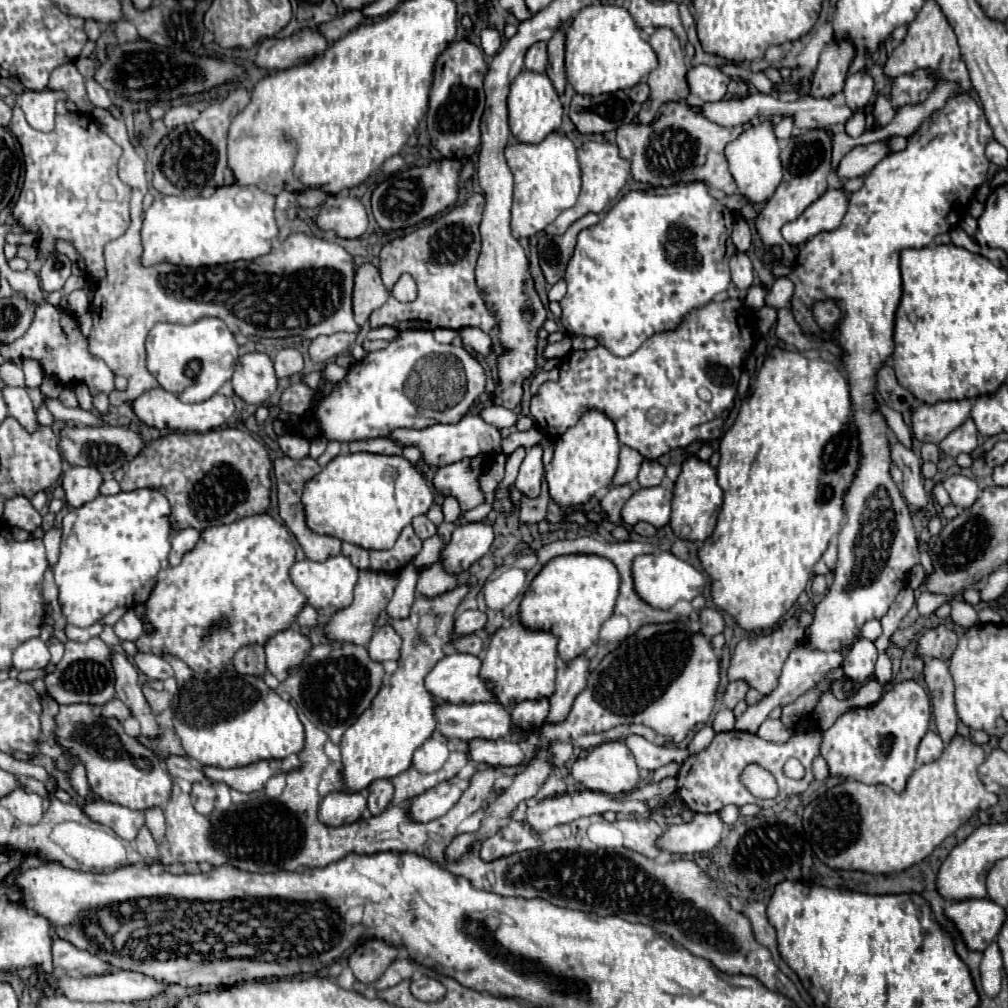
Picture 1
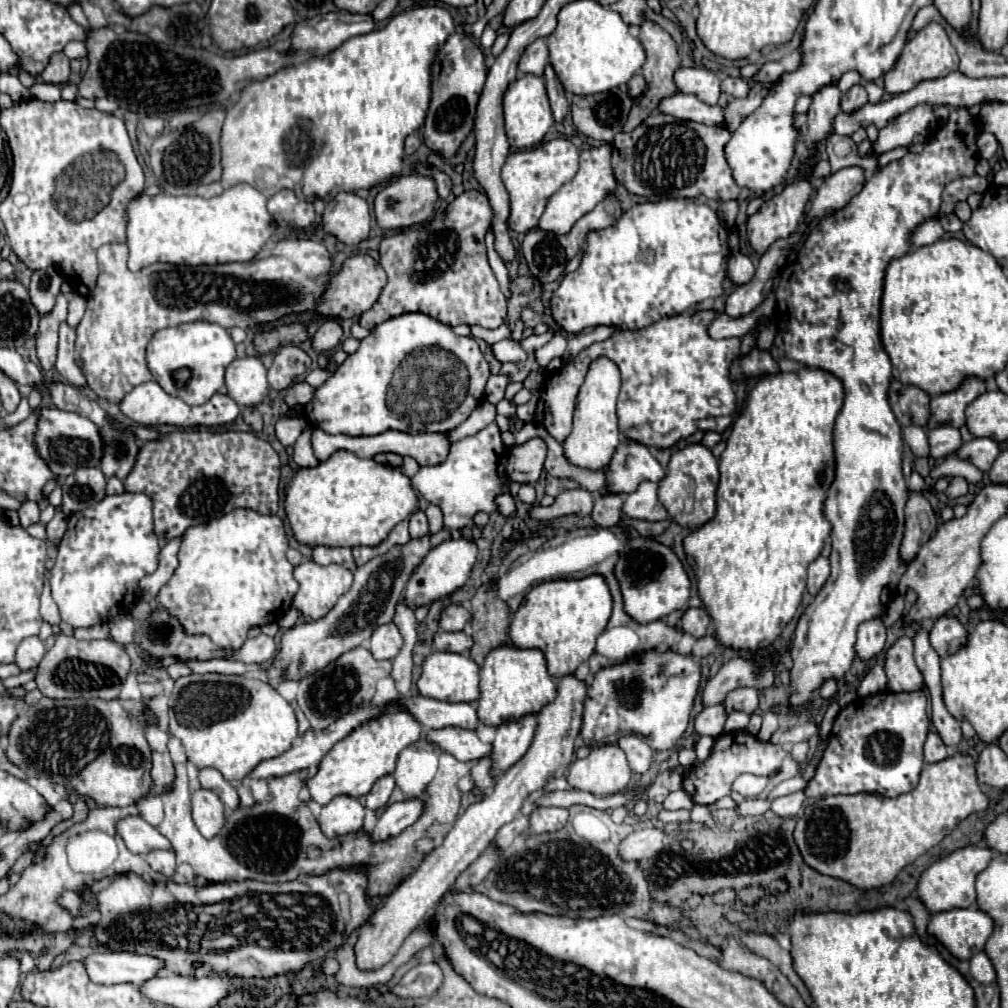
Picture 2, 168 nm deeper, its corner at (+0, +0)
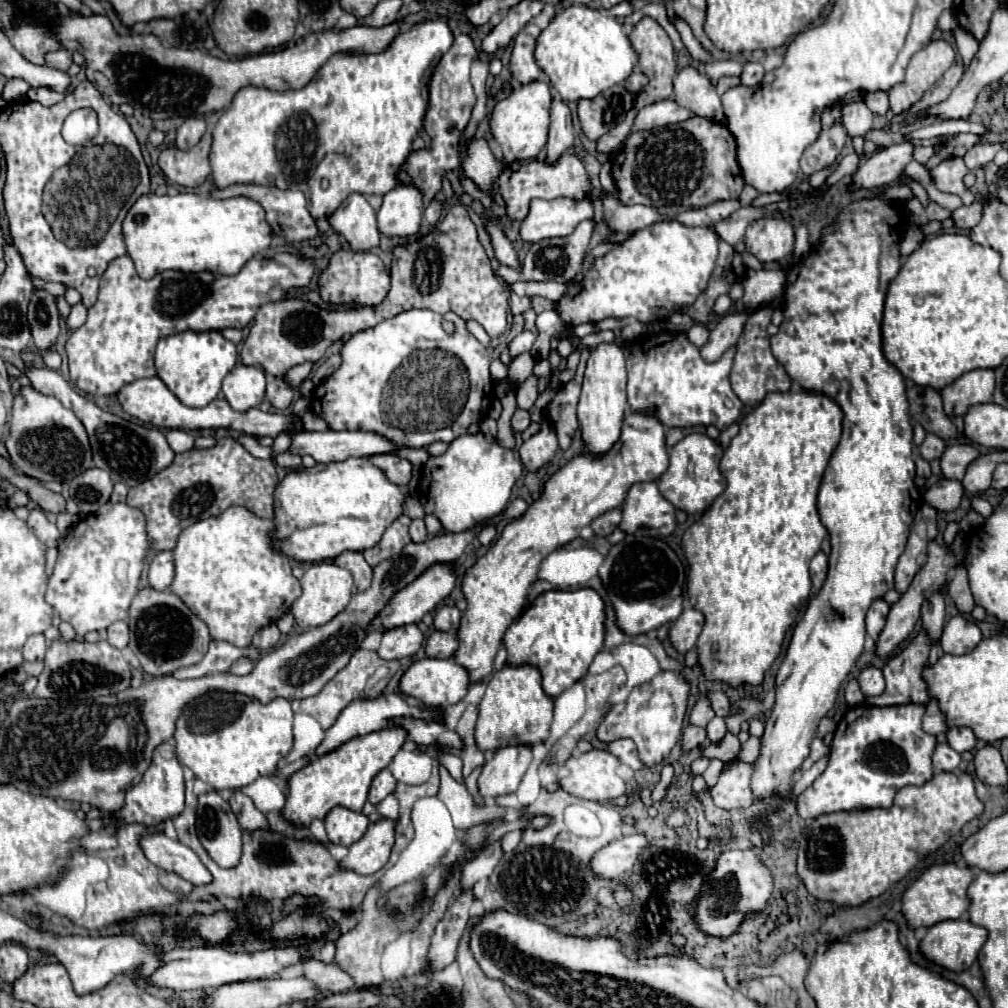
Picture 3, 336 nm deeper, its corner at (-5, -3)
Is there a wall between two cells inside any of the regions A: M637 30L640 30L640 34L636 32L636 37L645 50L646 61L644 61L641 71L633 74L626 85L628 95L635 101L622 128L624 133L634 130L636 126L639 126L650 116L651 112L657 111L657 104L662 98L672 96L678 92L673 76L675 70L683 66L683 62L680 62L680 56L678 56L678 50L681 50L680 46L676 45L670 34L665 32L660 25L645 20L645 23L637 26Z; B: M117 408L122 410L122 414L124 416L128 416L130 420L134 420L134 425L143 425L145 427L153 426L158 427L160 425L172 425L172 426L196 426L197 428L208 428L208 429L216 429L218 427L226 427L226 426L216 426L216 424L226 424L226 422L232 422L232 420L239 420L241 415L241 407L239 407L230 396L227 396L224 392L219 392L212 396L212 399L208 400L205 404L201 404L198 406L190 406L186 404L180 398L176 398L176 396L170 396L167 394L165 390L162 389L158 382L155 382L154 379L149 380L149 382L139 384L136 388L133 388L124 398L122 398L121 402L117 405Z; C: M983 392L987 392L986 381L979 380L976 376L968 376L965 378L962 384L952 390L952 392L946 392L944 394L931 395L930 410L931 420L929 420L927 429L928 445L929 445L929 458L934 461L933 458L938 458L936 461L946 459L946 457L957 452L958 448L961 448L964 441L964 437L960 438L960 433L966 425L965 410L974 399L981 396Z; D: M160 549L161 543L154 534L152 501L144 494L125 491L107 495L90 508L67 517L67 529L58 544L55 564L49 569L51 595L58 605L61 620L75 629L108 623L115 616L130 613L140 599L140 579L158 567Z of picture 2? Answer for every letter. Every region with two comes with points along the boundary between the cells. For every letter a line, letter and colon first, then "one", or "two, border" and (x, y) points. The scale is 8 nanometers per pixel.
A: two, border (640, 71), (646, 88), (635, 100)
B: one
C: two, border (927, 430), (943, 423), (950, 424), (961, 430)
D: one

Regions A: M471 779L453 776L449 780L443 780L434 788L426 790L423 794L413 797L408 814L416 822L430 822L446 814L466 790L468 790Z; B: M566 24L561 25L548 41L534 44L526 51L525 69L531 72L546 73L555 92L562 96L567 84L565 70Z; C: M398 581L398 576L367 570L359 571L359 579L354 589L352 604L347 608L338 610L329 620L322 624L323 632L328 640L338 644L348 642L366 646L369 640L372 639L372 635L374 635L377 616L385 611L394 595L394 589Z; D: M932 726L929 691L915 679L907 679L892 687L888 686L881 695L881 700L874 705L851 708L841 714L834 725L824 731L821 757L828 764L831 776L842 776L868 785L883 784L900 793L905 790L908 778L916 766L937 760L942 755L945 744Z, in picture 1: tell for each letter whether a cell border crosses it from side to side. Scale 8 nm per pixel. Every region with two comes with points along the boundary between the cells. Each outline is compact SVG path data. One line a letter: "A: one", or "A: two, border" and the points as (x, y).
A: one
B: two, border (547, 41), (547, 57), (546, 72)
C: one
D: two, border (931, 728), (921, 738), (917, 746), (915, 755), (917, 765)

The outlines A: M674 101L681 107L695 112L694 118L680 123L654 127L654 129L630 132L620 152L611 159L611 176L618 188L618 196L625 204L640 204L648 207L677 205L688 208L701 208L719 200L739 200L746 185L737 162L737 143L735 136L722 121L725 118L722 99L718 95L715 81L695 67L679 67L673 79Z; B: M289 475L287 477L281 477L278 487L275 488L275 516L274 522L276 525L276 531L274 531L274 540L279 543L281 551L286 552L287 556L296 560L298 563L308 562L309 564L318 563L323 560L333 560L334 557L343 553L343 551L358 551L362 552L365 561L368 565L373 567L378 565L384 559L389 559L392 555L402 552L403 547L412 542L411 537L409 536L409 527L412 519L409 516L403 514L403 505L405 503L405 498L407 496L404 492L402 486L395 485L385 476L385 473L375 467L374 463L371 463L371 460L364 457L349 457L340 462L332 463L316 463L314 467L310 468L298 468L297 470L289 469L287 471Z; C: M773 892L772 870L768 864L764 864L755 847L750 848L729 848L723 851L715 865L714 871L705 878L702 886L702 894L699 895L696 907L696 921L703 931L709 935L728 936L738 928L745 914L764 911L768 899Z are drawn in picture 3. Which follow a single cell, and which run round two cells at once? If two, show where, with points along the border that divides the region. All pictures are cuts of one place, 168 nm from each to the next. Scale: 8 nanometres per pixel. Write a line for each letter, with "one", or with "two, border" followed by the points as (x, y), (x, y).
A: two, border (695, 116), (703, 116), (721, 122)
B: two, border (403, 515), (401, 514), (382, 533), (379, 540), (373, 546), (361, 551)
C: one

